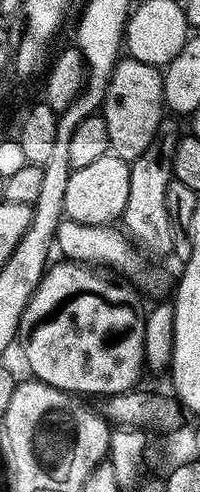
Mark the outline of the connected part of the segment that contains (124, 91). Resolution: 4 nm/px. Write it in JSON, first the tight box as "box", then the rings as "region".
{"box":[100,58,164,161],"region":[[[119,58],[108,81],[100,113],[104,117],[104,125],[108,125],[110,151],[127,161],[140,157],[156,136],[157,127],[164,118],[162,71],[152,65],[144,65],[144,61]]]}

